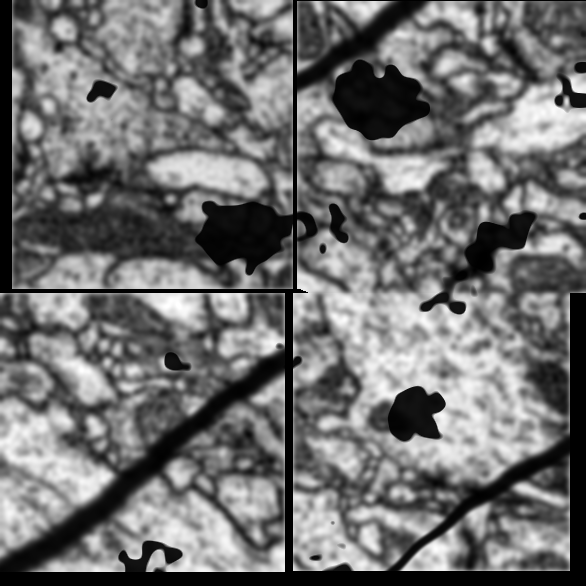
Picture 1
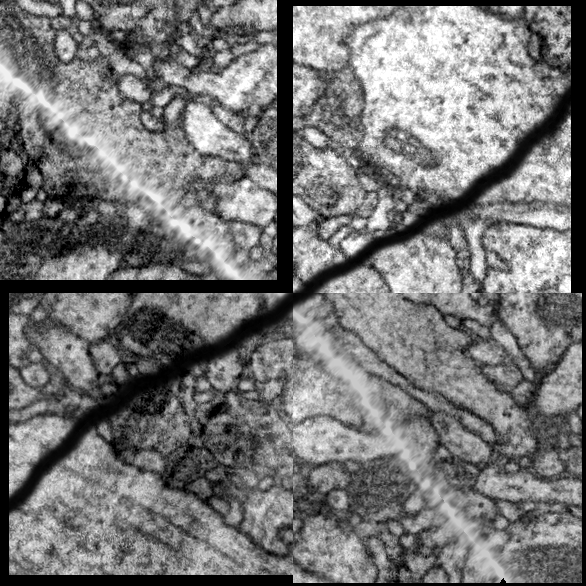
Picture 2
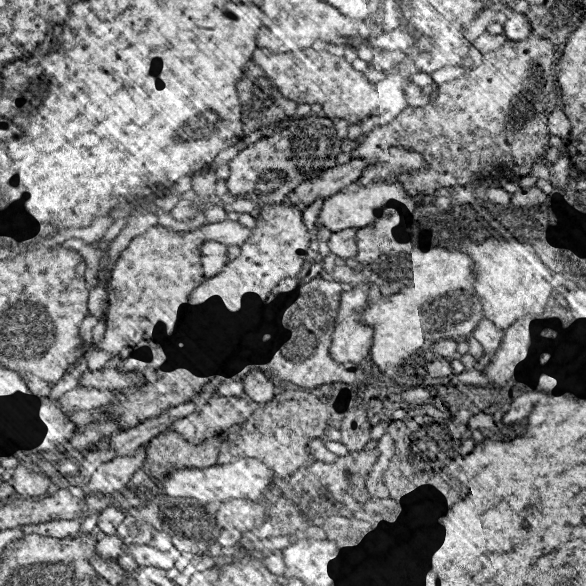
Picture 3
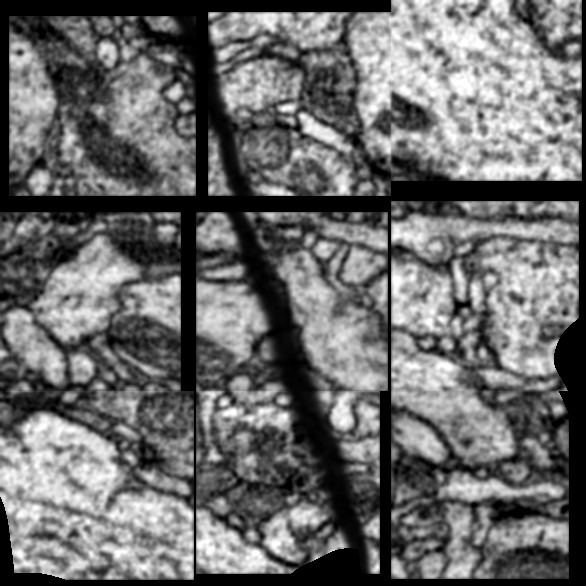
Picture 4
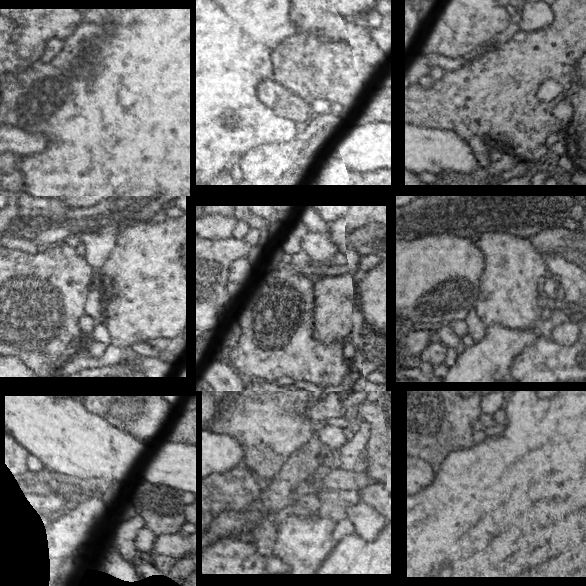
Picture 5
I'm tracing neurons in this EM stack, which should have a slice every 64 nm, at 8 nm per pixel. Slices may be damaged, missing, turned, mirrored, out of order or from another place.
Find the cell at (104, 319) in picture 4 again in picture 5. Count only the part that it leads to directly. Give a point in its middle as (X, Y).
(509, 285)

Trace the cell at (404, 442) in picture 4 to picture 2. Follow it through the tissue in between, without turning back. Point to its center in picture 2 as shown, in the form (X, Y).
(466, 446)

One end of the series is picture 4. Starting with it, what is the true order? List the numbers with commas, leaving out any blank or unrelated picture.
4, 2, 3, 1, 5

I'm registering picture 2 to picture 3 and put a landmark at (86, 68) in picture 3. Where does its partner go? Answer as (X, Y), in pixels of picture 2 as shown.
(507, 80)

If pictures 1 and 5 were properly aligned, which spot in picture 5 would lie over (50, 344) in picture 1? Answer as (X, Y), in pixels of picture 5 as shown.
(517, 331)

